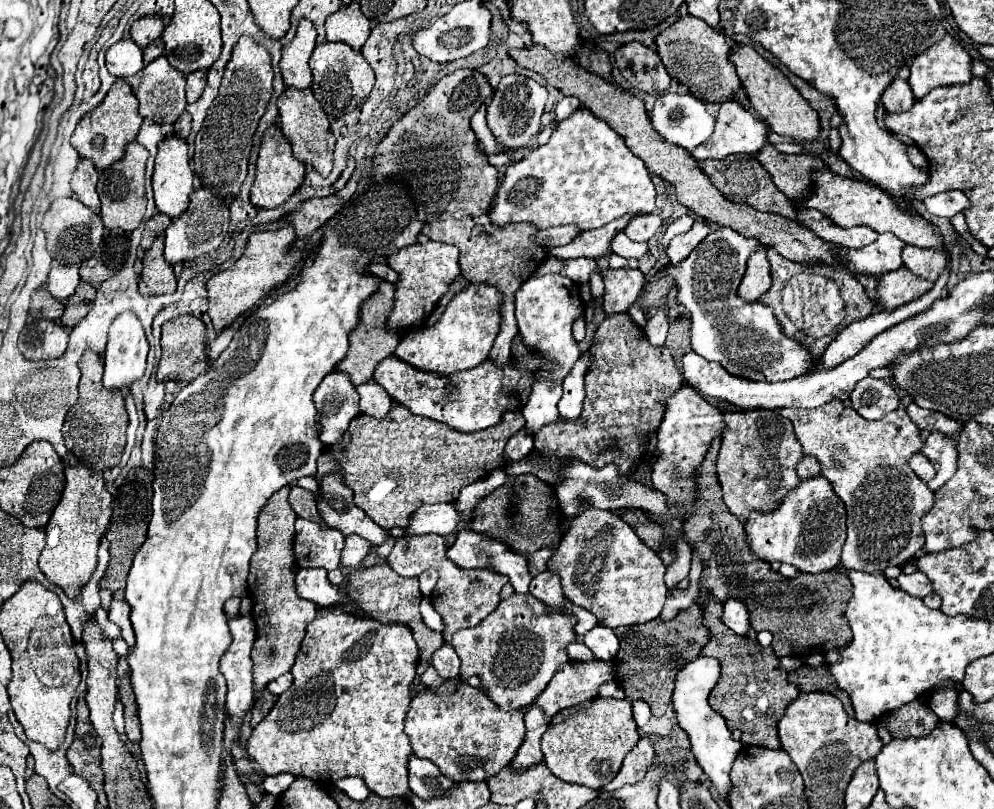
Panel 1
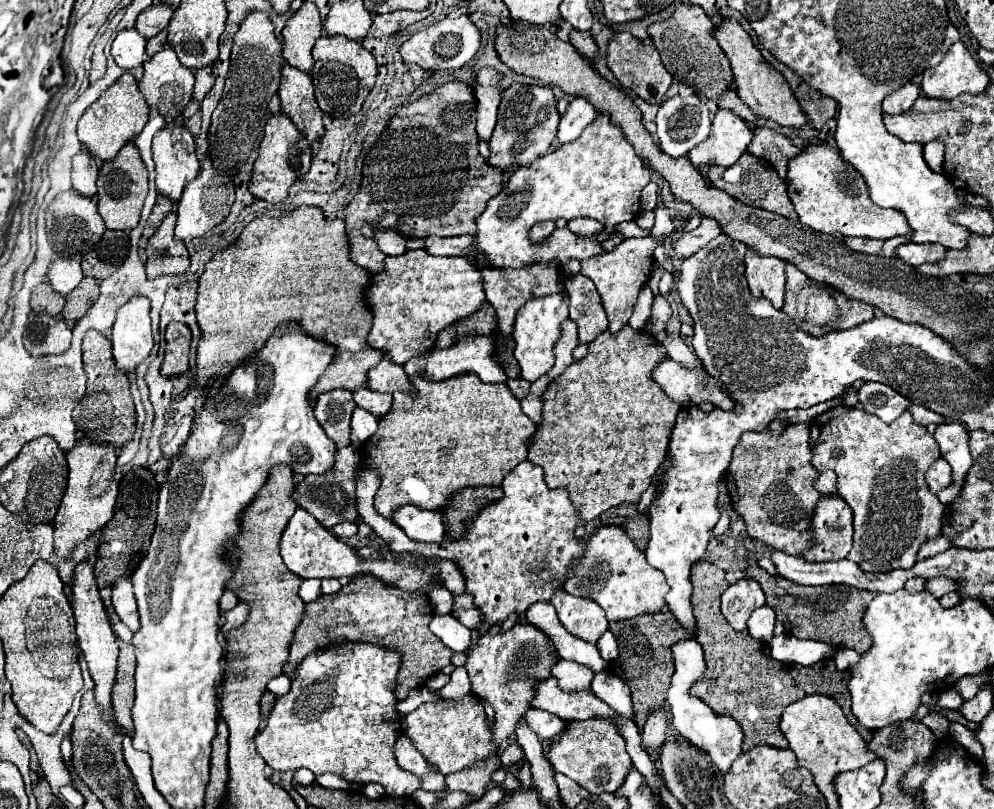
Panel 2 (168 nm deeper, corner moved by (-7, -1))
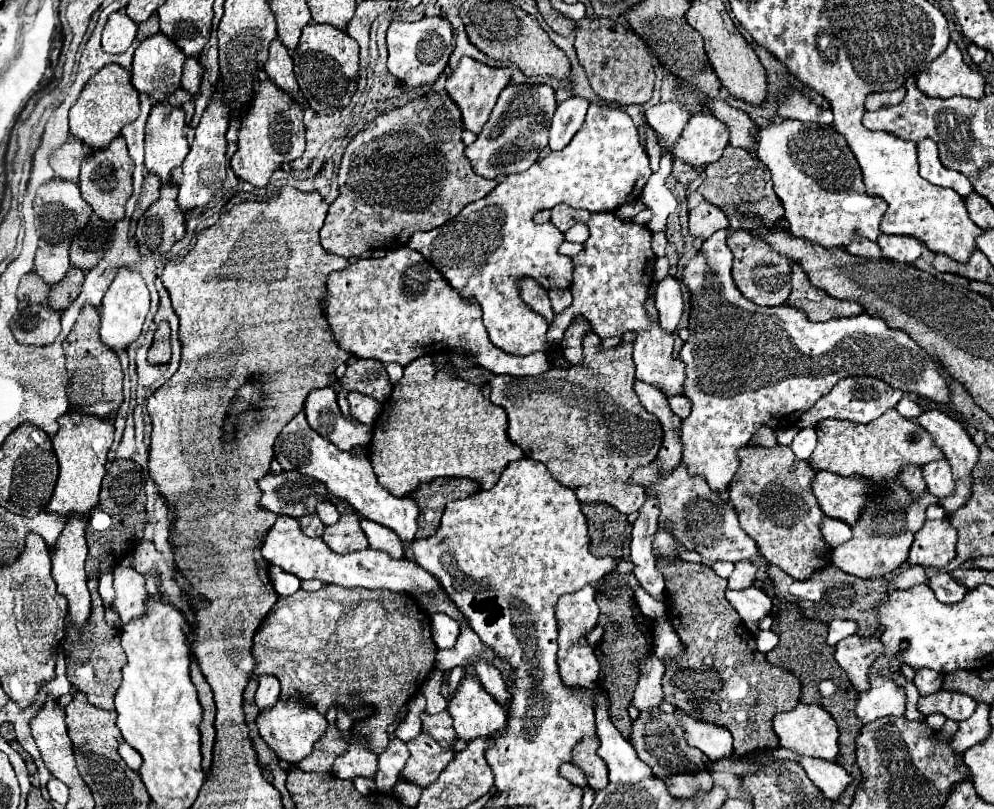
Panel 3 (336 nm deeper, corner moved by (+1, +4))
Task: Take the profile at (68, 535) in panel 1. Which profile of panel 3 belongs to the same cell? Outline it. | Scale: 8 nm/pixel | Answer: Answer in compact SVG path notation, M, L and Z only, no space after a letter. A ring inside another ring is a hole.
M70 408L64 416L58 418L60 430L52 438L52 448L56 452L60 464L60 476L50 498L48 510L60 516L68 514L88 514L98 504L98 492L102 478L106 474L106 454L112 446L114 438L114 424L112 418L98 418L94 414L80 414L78 410Z

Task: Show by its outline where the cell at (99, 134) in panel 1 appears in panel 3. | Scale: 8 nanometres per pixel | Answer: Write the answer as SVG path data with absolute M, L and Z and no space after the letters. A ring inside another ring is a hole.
M108 64L86 82L80 98L70 108L70 134L90 148L104 148L120 134L126 124L134 122L138 114L140 100L136 88L130 82L130 72L120 64Z

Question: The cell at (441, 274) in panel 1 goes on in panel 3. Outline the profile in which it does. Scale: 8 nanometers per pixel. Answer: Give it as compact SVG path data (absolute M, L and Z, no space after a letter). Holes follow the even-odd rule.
M396 248L388 250L384 258L364 258L354 264L350 264L344 270L332 272L326 280L326 296L320 300L322 314L330 326L330 332L336 340L336 344L350 352L356 358L374 358L384 364L398 362L400 366L410 364L412 360L420 356L434 356L442 352L454 352L462 354L474 360L476 366L490 370L492 374L508 374L508 376L536 376L550 368L548 354L534 352L530 356L510 356L502 350L498 350L482 324L482 310L458 296L454 288L442 280L440 272L430 266L420 252L414 252L410 248Z

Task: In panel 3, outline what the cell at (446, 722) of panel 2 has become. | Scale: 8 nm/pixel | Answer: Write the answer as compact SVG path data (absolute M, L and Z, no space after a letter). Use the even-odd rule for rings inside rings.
M444 710L440 714L422 714L422 726L424 730L428 730L434 740L438 740L440 744L446 744L446 746L452 746L456 742L456 736L454 736L454 728L452 728L452 716Z

